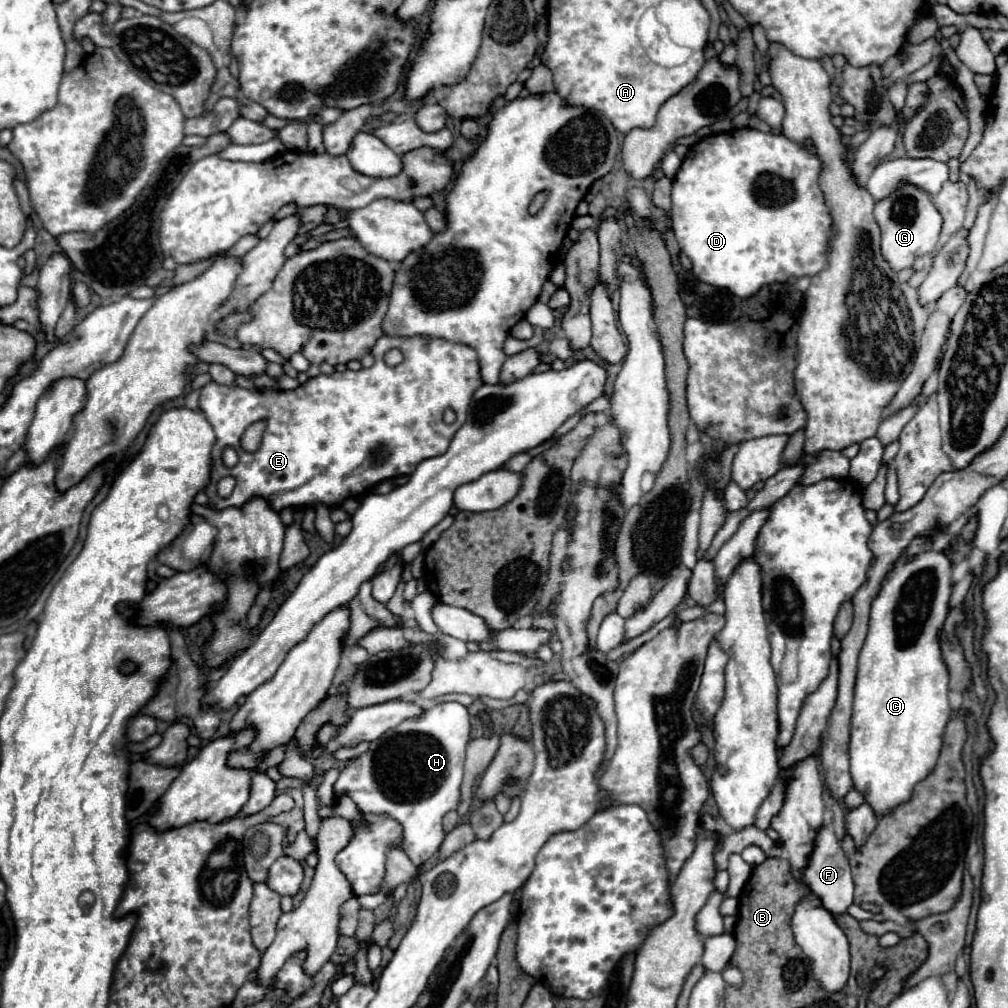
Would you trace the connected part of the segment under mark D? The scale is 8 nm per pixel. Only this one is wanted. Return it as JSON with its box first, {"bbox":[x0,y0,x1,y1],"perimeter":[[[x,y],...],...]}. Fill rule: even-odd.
{"bbox":[671,129,831,297],"perimeter":[[[733,129],[729,133],[719,133],[719,135],[711,135],[701,139],[697,145],[693,145],[687,153],[687,157],[683,159],[683,165],[679,169],[679,173],[675,175],[673,181],[673,193],[671,193],[671,201],[673,201],[673,233],[675,239],[679,243],[679,249],[691,259],[693,263],[693,273],[699,277],[699,281],[709,283],[713,287],[719,289],[729,289],[733,295],[737,297],[749,297],[753,293],[757,293],[761,287],[765,285],[773,285],[773,283],[789,283],[791,279],[799,279],[805,275],[815,275],[821,269],[827,267],[827,239],[831,235],[831,213],[827,213],[827,205],[823,199],[823,191],[819,187],[819,171],[821,171],[821,161],[817,159],[811,141],[807,141],[805,145],[797,145],[793,141],[789,141],[783,135],[773,135],[773,133],[763,133],[759,129]]]}

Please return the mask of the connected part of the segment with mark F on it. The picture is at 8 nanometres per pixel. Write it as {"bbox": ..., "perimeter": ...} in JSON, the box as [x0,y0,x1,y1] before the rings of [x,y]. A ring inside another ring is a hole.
{"bbox":[801,823,853,913],"perimeter":[[[823,823],[817,829],[817,837],[815,837],[815,845],[811,855],[807,857],[805,867],[801,869],[801,881],[803,885],[807,885],[823,903],[823,907],[831,913],[845,913],[847,907],[853,903],[853,879],[851,879],[851,869],[849,869],[849,861],[835,837],[835,833]]]}

